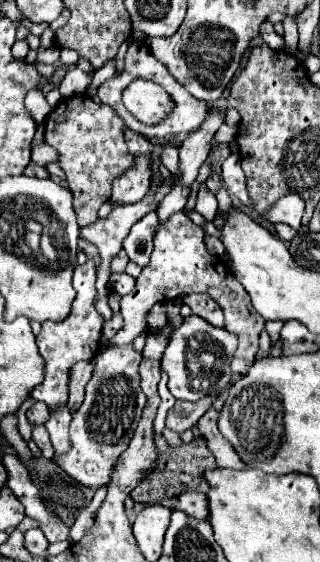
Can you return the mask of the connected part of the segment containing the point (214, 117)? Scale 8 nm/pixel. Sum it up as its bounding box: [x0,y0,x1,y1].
[174,104,224,188]

